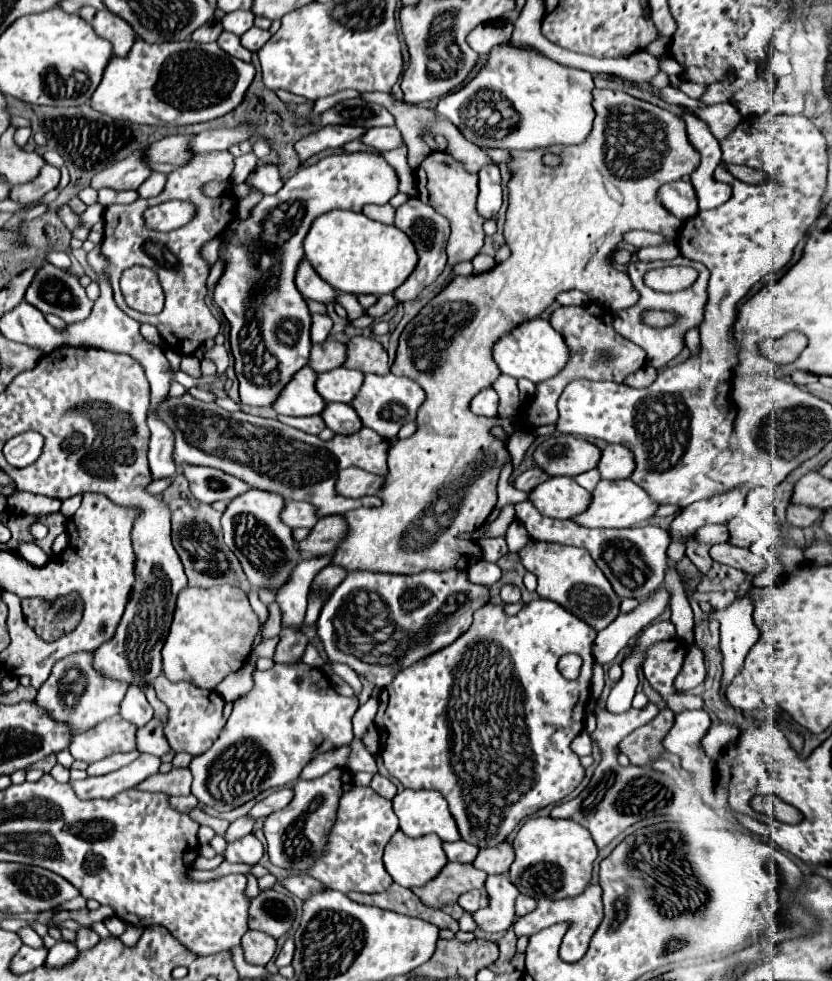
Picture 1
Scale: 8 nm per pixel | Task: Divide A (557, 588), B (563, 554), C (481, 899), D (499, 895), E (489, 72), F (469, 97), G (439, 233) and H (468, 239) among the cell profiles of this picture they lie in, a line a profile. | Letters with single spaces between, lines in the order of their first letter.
A B
C
D
E F
G
H

